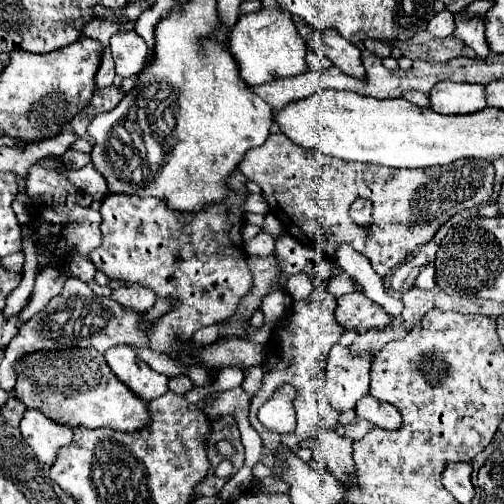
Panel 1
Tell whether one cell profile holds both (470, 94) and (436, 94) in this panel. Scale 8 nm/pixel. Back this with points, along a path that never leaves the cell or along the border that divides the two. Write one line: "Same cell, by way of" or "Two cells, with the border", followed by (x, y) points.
Same cell, by way of (455, 99)

